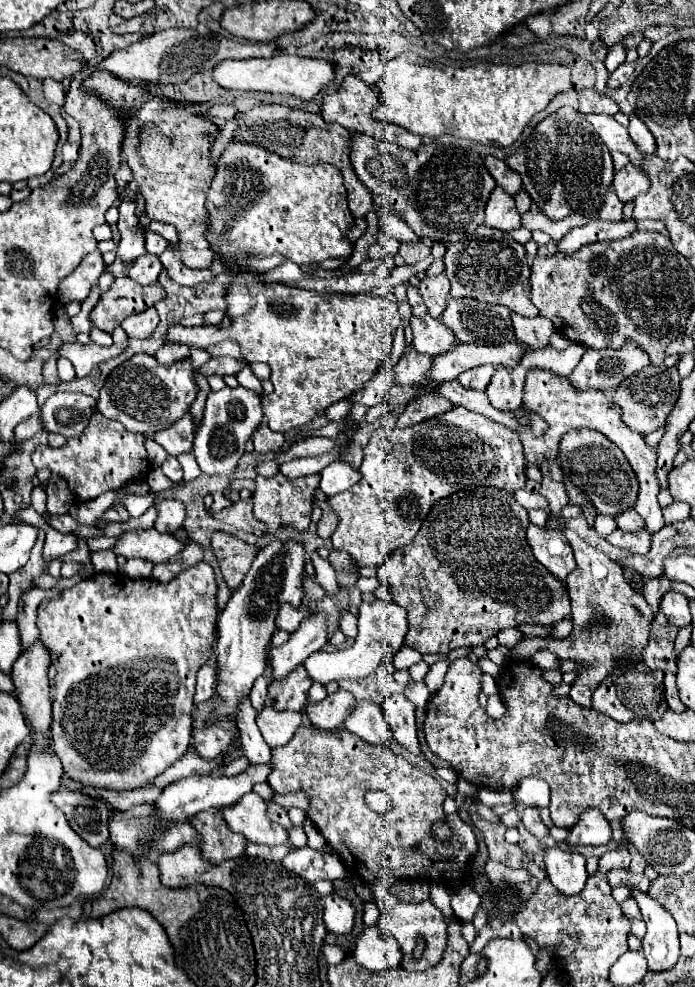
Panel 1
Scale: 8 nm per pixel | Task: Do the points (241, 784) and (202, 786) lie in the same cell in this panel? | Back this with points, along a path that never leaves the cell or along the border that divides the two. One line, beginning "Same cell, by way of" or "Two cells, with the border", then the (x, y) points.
Same cell, by way of (222, 787)

